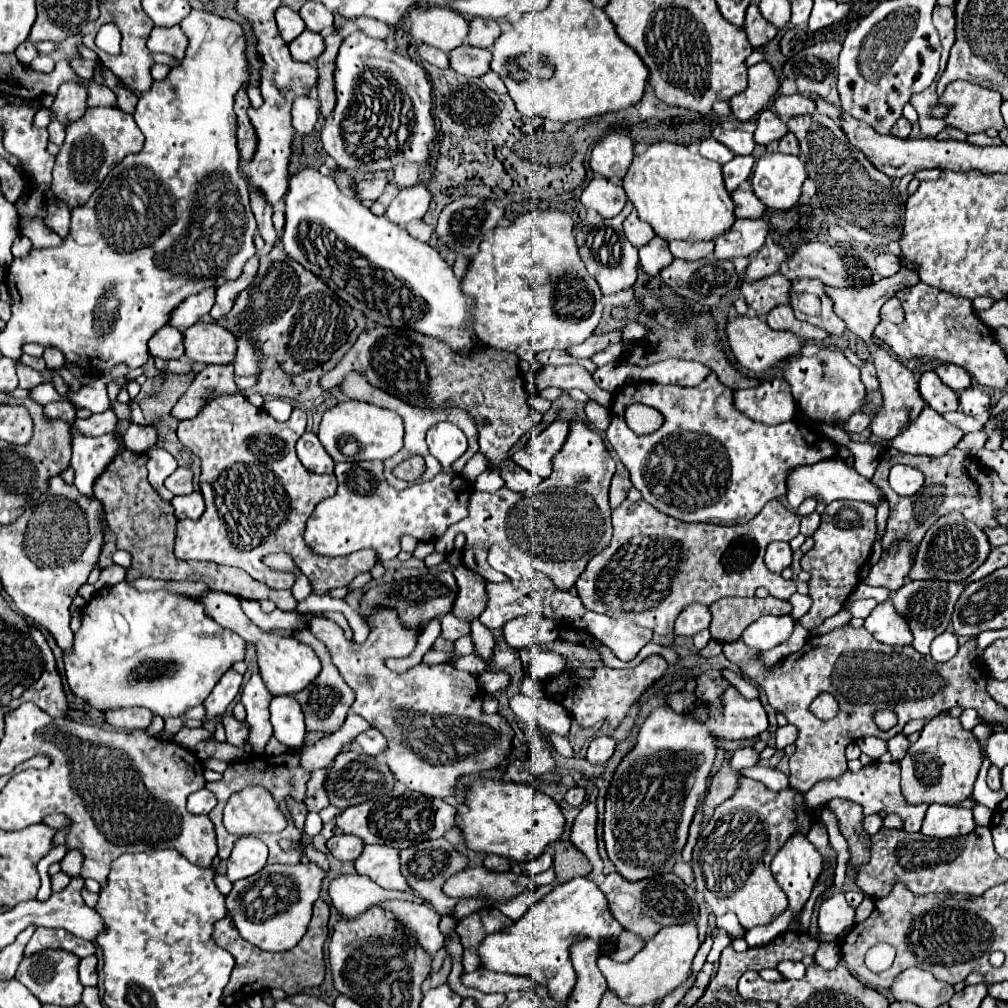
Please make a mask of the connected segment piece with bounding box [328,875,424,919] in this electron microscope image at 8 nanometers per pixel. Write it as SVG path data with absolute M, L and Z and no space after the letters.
M342 875L330 883L328 891L330 891L334 907L346 919L358 917L370 905L376 905L384 899L404 899L404 901L424 903L424 899L420 899L414 893L382 889L372 879L366 879L362 875Z

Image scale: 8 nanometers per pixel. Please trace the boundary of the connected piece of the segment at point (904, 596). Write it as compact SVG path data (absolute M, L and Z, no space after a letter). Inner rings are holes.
M908 581L904 587L900 587L892 595L894 607L898 607L898 611L902 611L902 615L906 615L906 619L910 623L910 629L914 633L912 647L920 655L928 655L928 649L930 649L932 639L938 637L940 633L944 633L948 629L954 603L956 603L958 595L962 593L962 589L964 589L964 583L948 583L948 581Z

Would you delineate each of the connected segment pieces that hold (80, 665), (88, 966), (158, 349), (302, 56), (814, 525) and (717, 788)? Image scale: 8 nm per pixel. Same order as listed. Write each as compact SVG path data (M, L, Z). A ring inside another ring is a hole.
M122 581L118 585L100 589L96 593L96 597L92 597L92 601L86 603L86 607L82 611L82 627L78 629L78 633L74 633L74 647L70 653L64 655L64 665L66 665L66 681L68 681L70 691L76 697L80 697L84 703L88 703L90 707L96 707L100 711L114 711L114 709L126 709L126 707L146 707L146 709L154 711L154 715L160 715L166 719L166 717L180 717L190 707L202 705L204 699L214 689L214 685L218 683L218 679L236 661L242 661L242 659L244 659L244 639L240 635L236 635L234 631L218 625L210 615L206 615L206 609L200 601L196 601L192 597L178 595L178 593L168 593L168 591L152 591L152 593L136 591L136 589L128 587L126 581Z
M84 957L80 961L80 983L84 987L96 985L98 983L98 975L96 975L96 957Z
M166 325L156 335L152 335L152 339L148 341L148 349L150 349L152 357L160 357L160 359L182 359L184 357L182 339L184 337L182 337L182 333L176 327Z
M306 29L290 43L290 51L292 51L294 59L314 61L324 51L324 37L320 33L312 33Z
M816 511L800 519L800 533L806 535L806 537L812 537L812 533L814 533L818 527L820 527L820 515L818 515Z
M728 751L728 753L726 753L722 767L720 767L720 771L712 777L710 789L708 789L706 797L704 797L704 811L702 811L702 815L704 815L704 823L714 815L714 809L716 809L722 801L730 799L730 797L736 793L736 789L738 789L740 771L730 767L732 753L734 753L734 751Z

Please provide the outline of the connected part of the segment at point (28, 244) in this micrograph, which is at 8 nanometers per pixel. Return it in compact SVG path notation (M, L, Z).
M19 235L13 242L13 246L11 248L11 252L14 257L20 258L25 257L30 253L32 248L32 242L26 237L20 237L23 235Z

